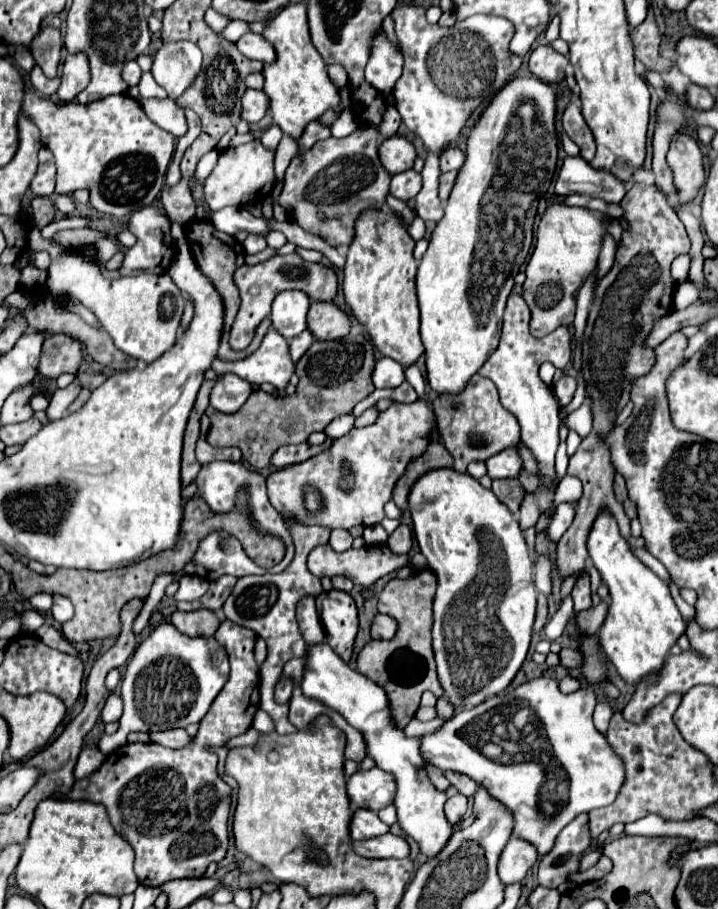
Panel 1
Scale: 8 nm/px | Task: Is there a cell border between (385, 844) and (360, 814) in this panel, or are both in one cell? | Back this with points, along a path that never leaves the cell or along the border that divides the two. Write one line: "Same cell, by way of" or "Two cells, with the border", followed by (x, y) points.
Two cells, with the border (352, 840), (370, 839), (371, 837), (378, 837), (379, 835), (384, 835), (385, 833), (389, 832)

